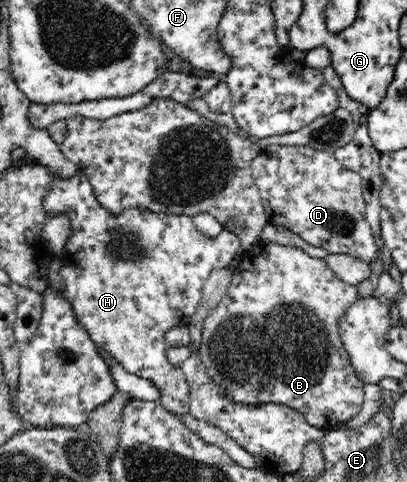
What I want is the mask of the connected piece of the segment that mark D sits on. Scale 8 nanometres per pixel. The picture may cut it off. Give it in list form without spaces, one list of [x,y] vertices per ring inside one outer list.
[[[274,144],[258,152],[258,156],[254,157],[250,164],[250,170],[268,216],[268,223],[288,229],[304,242],[323,248],[328,254],[350,254],[366,264],[376,260],[378,247],[365,215],[362,177],[357,172],[344,168],[333,153],[310,146]]]

